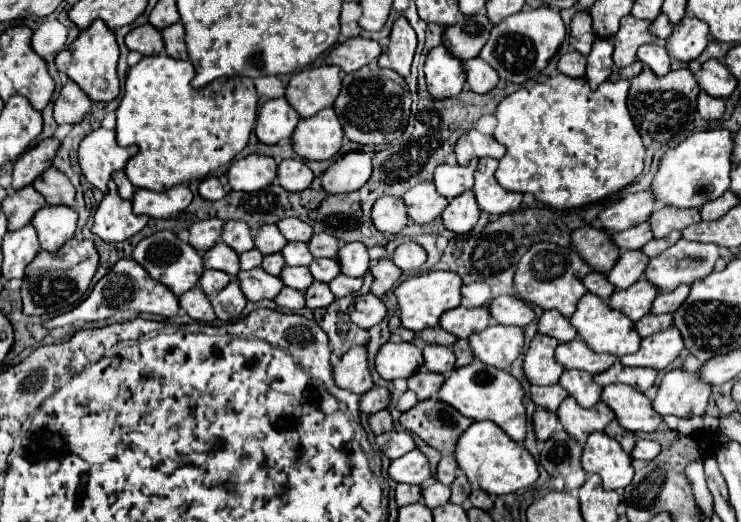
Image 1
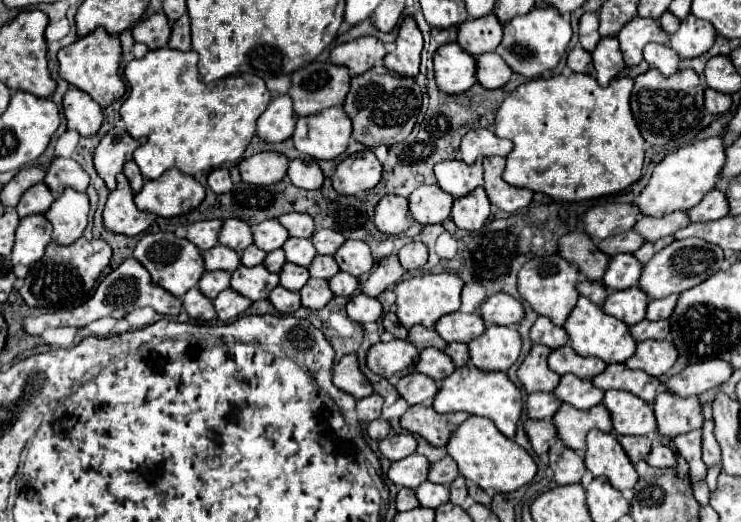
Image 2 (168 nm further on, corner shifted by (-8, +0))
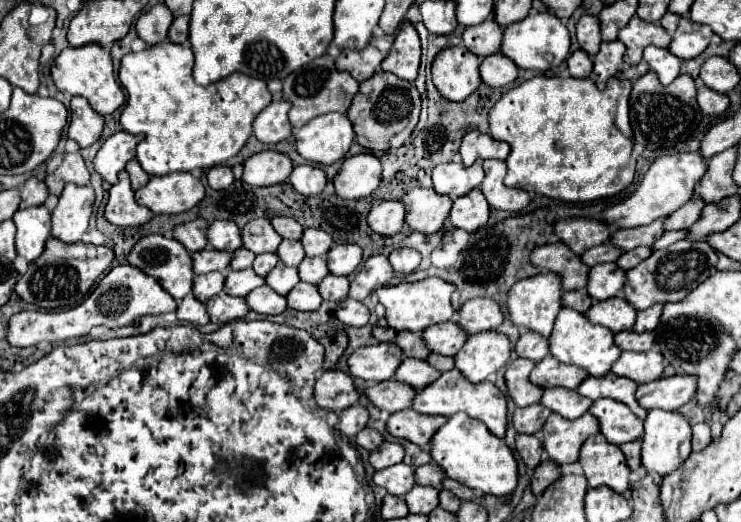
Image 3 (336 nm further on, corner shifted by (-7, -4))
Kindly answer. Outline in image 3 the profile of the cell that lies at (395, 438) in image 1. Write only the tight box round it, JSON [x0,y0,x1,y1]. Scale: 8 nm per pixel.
[369,443,405,469]

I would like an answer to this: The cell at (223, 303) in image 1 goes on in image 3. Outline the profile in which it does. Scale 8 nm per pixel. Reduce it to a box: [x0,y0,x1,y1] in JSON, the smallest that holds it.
[207,291,249,325]

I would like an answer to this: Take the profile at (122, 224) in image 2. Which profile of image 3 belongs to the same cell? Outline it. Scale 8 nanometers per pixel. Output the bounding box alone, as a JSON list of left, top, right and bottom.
[105,171,153,227]

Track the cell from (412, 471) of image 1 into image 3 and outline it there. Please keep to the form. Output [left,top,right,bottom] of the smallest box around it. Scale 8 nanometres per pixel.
[373,463,415,497]

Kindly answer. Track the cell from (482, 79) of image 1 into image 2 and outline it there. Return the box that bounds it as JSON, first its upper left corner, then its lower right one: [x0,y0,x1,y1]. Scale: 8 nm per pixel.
[476,51,512,89]

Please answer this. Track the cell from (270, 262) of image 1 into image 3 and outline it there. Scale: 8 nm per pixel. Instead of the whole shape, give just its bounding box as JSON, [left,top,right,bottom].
[253,253,279,277]

